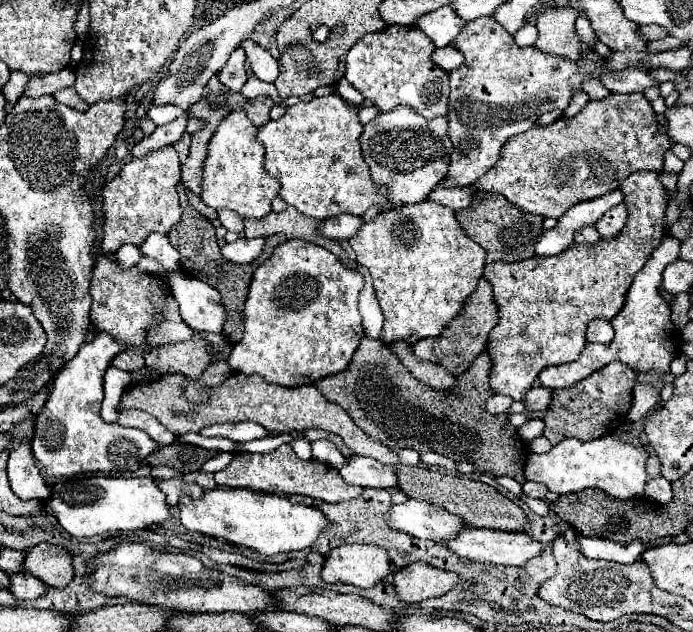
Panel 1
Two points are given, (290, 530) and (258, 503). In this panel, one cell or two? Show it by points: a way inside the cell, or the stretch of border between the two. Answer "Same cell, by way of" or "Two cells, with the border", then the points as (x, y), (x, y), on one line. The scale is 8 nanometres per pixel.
Same cell, by way of (263, 512)

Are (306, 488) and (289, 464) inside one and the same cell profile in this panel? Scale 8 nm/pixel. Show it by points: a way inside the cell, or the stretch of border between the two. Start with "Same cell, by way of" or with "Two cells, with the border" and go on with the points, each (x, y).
Same cell, by way of (298, 481)

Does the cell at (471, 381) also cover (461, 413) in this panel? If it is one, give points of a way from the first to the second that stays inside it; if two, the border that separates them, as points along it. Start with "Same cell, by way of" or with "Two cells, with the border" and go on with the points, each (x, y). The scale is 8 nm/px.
Same cell, by way of (469, 397)

